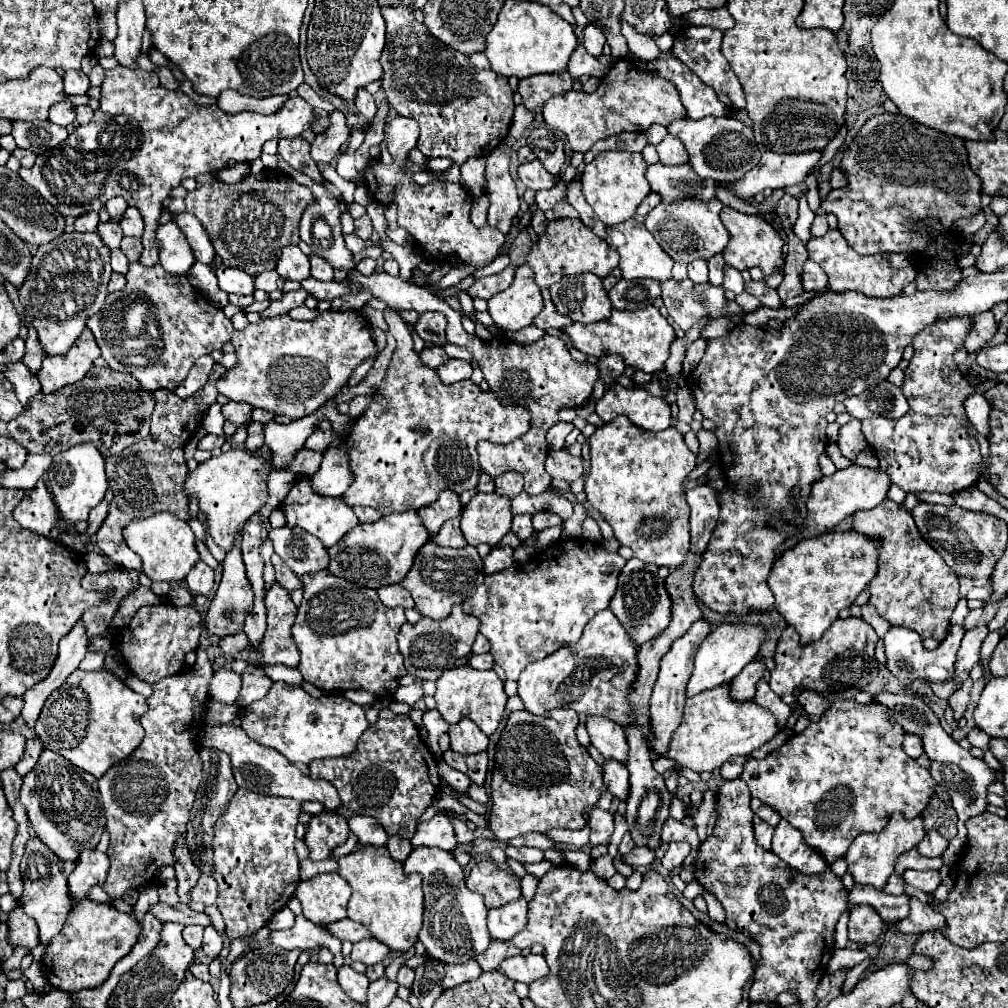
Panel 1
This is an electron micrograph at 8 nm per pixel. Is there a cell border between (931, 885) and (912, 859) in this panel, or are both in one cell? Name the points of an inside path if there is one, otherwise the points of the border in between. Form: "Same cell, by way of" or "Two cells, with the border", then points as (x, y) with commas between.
Two cells, with the border (903, 875), (903, 873), (909, 869), (940, 869)

